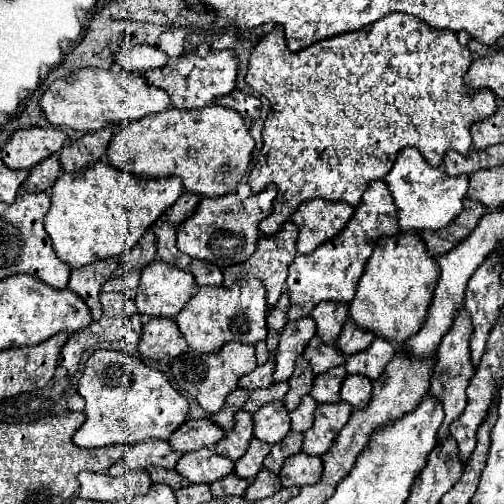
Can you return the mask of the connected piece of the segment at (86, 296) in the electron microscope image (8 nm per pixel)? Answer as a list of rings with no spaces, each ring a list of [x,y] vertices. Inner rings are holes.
[[[118,258],[108,260],[96,260],[92,264],[86,264],[84,268],[76,268],[70,274],[68,288],[74,290],[82,300],[88,304],[92,312],[92,320],[100,320],[102,316],[102,304],[100,304],[100,290],[106,280],[110,280],[112,272],[118,268]]]

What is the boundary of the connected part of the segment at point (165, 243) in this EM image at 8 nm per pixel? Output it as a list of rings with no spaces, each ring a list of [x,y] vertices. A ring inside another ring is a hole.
[[[160,218],[160,220],[156,220],[156,224],[152,224],[150,230],[156,236],[158,258],[164,262],[176,264],[178,268],[188,268],[192,258],[176,248],[176,228],[166,218]]]

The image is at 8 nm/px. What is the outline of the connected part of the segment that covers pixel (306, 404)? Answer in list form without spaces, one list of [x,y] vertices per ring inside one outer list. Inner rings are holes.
[[[304,396],[300,400],[300,406],[290,414],[292,430],[294,432],[306,432],[314,422],[314,410],[316,410],[316,402],[310,396]]]

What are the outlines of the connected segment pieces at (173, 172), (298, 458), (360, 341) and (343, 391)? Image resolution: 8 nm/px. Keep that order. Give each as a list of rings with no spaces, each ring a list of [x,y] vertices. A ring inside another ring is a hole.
[[[210,104],[196,110],[168,108],[118,130],[106,150],[108,162],[140,176],[178,176],[188,192],[224,196],[236,188],[252,162],[254,140],[246,120],[232,108]]]
[[[298,452],[284,460],[280,470],[282,486],[306,486],[316,484],[322,476],[322,460],[318,456],[308,456]]]
[[[348,318],[348,322],[342,328],[342,334],[336,340],[336,346],[342,350],[342,354],[352,356],[356,352],[362,352],[364,348],[368,348],[372,344],[374,336],[370,336],[370,332],[362,332],[356,324],[352,324],[352,320]]]
[[[346,376],[340,388],[340,398],[350,402],[356,410],[368,406],[372,396],[372,382],[366,376]]]

